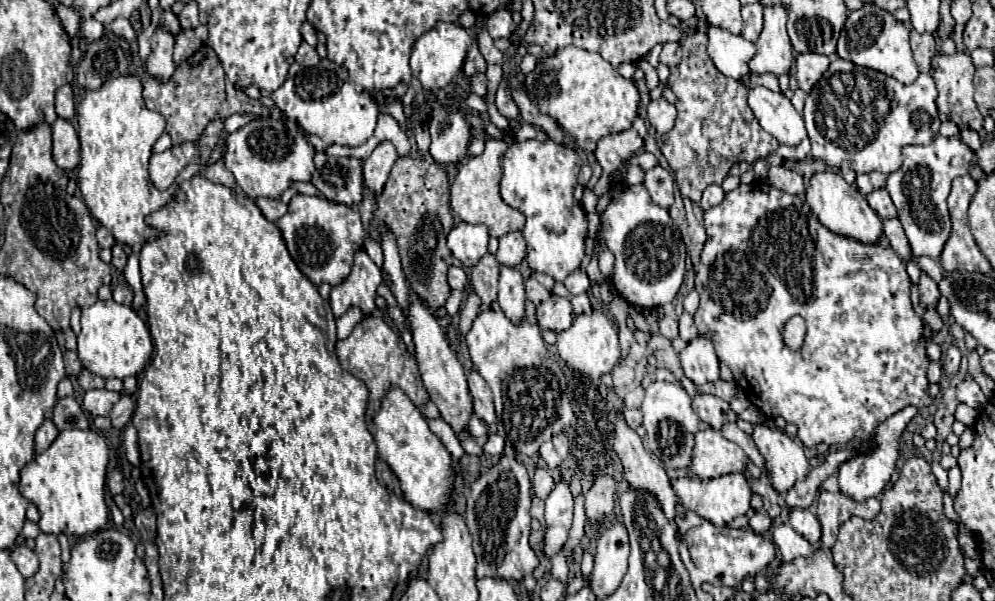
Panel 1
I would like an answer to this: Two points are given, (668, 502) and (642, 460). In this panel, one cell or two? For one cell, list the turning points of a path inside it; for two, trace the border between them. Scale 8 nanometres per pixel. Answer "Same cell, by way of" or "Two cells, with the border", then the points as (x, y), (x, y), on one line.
Same cell, by way of (653, 481)

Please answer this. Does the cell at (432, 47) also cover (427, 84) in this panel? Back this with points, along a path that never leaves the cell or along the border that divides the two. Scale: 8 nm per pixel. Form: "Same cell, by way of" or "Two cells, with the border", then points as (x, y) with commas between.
Same cell, by way of (439, 68)

